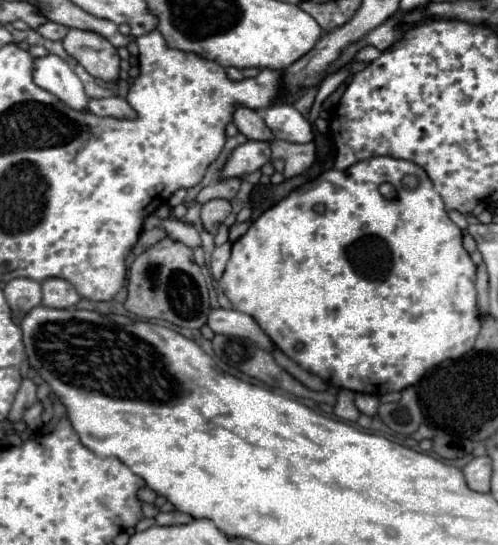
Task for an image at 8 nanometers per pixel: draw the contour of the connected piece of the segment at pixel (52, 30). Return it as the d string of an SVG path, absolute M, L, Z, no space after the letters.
M49 21L49 23L39 27L39 33L43 37L47 37L47 39L53 39L53 41L61 41L67 35L67 31L69 29L65 25L59 25L59 23L53 23L53 21Z

